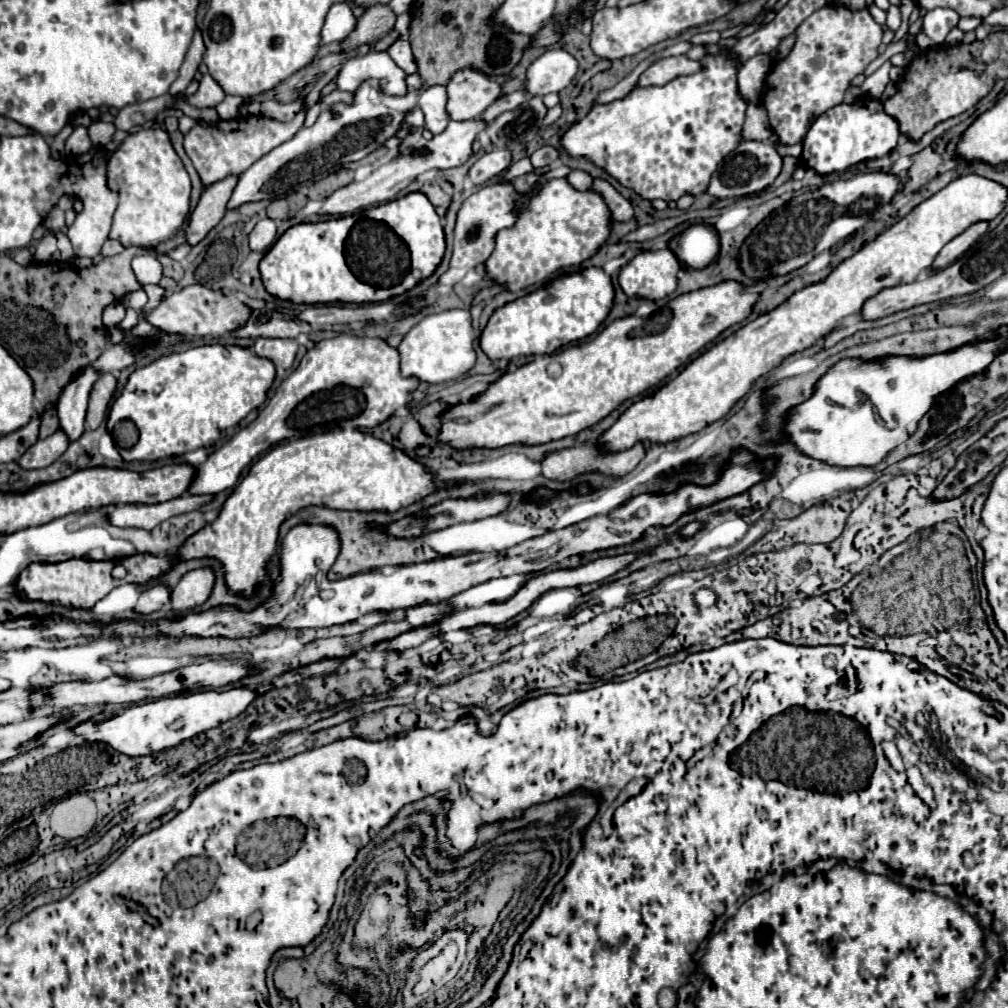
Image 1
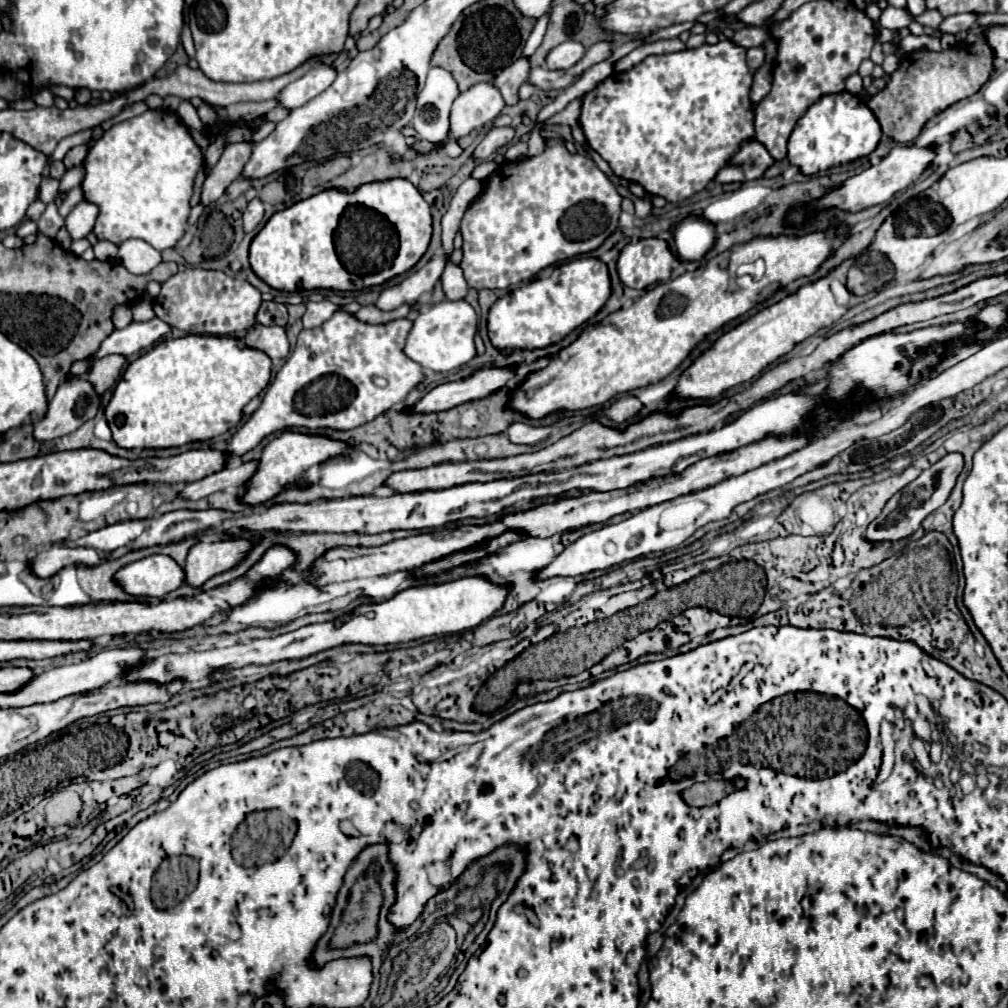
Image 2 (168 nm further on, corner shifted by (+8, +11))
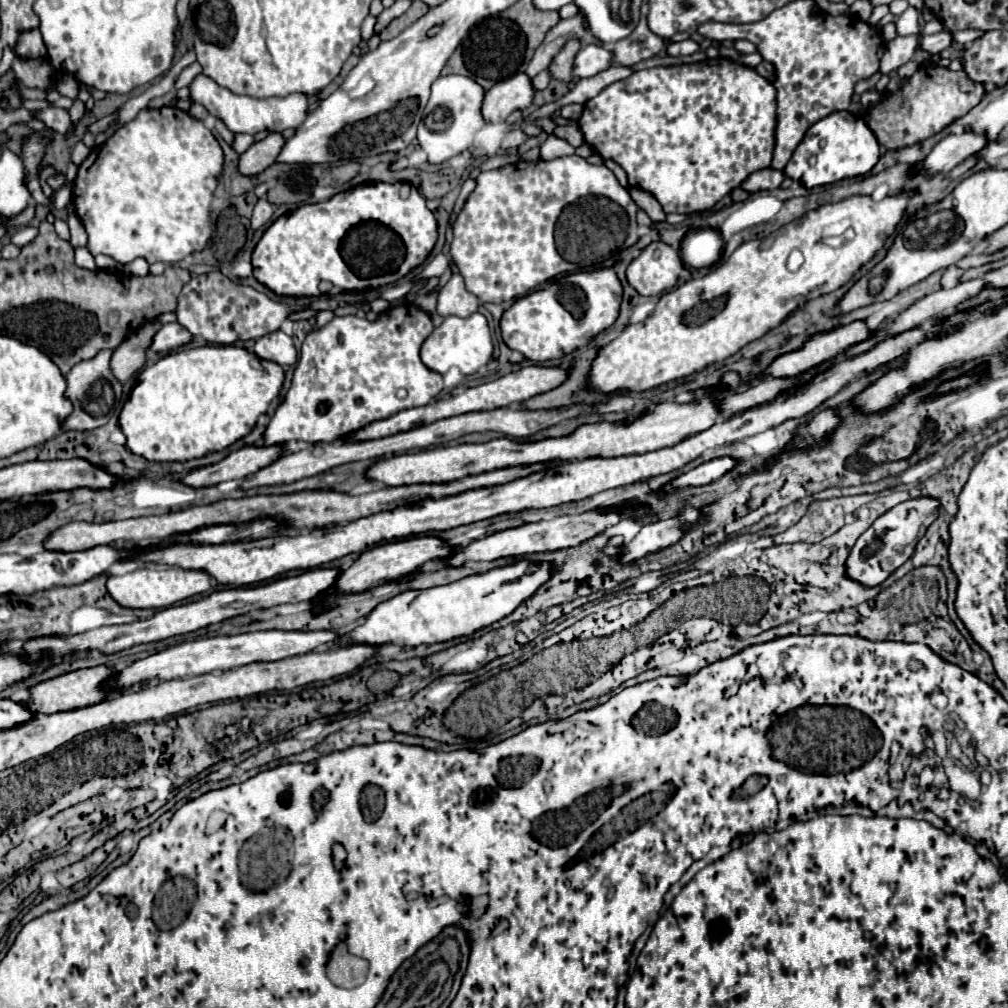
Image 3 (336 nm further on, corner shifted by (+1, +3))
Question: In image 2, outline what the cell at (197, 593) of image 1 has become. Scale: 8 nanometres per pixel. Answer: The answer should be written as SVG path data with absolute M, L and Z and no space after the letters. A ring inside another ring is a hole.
M256 538L250 540L232 540L232 542L196 542L186 558L184 574L186 584L192 588L200 588L208 578L230 570L236 566L250 550Z

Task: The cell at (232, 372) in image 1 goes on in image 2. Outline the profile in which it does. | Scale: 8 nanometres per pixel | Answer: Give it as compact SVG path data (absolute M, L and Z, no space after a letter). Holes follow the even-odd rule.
M190 334L190 336L184 336L184 338L176 338L176 340L164 340L164 342L156 344L152 350L144 352L140 358L132 360L128 364L126 372L122 374L120 382L116 384L112 400L104 408L108 426L112 428L112 440L120 448L134 450L134 448L172 448L172 446L182 446L182 444L188 444L188 442L200 442L200 440L208 440L208 438L220 436L220 434L228 432L232 426L236 426L240 422L242 408L268 386L268 382L270 382L270 366L272 366L270 358L264 352L260 352L256 348L250 348L242 340L232 338L232 336L194 336L194 334Z

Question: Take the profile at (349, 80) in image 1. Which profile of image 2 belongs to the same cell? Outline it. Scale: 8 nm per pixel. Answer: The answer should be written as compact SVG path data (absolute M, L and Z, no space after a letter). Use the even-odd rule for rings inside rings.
M318 64L316 68L306 72L300 80L288 84L284 88L284 92L280 92L280 96L278 96L280 106L298 108L298 106L306 104L308 100L312 100L314 96L324 92L336 80L336 76L338 76L338 72L334 66Z

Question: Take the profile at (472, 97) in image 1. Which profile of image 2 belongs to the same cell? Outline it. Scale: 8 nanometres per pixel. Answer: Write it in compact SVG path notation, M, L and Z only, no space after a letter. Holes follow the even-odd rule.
M520 58L520 60L512 62L510 66L506 66L498 76L492 78L492 84L500 90L500 94L502 94L502 98L504 98L506 104L512 106L512 104L518 102L516 92L526 82L528 70L530 70L528 60L526 58Z

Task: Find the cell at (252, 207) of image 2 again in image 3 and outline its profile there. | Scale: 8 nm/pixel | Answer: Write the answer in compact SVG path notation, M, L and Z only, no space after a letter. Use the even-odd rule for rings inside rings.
M259 198L259 202L253 208L253 216L251 216L251 228L261 228L265 224L271 222L273 216L273 206L267 202L267 198Z

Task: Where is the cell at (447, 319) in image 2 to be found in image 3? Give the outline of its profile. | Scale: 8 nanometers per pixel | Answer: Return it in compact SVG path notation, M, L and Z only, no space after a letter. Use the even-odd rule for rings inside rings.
M479 312L471 314L469 318L459 316L447 316L439 328L433 330L433 334L423 342L421 346L421 360L427 368L445 374L451 368L459 368L461 374L475 374L483 364L487 364L493 356L491 350L491 332L487 326L487 318Z

